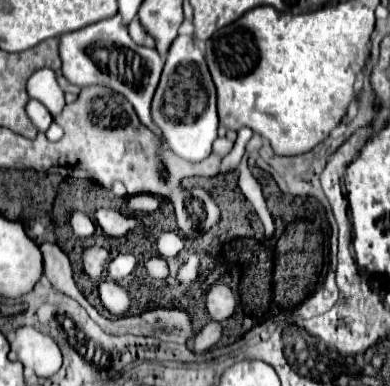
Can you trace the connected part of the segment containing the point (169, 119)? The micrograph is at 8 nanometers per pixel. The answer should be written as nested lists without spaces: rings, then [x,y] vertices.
[[[176,37],[172,41],[160,85],[152,101],[152,117],[178,157],[186,161],[202,161],[212,153],[212,143],[218,131],[216,87],[204,55],[192,37]]]

